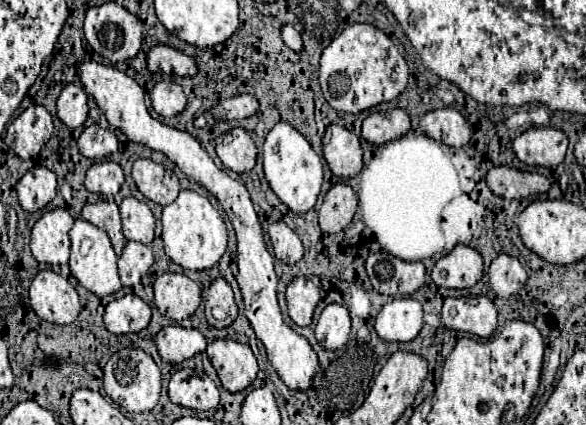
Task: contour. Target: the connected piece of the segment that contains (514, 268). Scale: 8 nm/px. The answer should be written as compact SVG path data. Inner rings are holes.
M499 254L491 262L491 278L489 286L497 294L497 298L509 298L523 290L527 282L527 272L521 262L509 254Z

